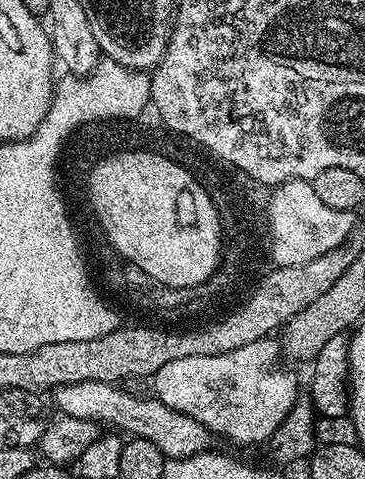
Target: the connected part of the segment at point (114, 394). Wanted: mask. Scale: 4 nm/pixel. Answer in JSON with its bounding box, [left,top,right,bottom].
[54,381,210,461]

